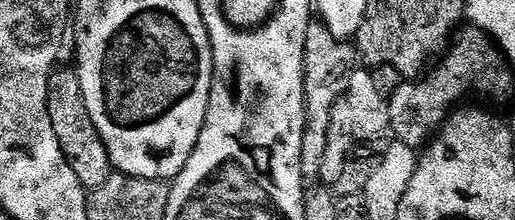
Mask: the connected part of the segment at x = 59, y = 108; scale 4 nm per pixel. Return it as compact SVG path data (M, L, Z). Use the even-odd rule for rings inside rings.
M63 68L54 71L48 80L48 114L51 117L52 130L59 141L60 149L67 158L71 170L86 191L93 191L103 186L107 178L113 175L109 152L98 134L98 130L91 122L90 111L87 110L86 100L82 98L81 80L76 71Z

